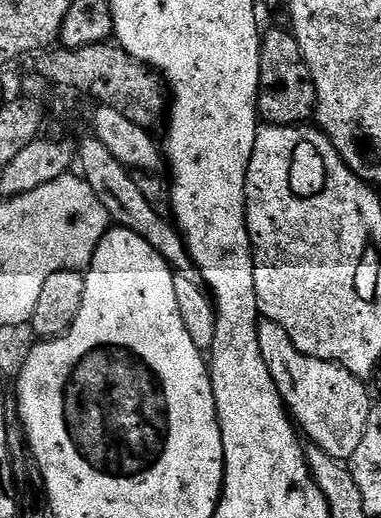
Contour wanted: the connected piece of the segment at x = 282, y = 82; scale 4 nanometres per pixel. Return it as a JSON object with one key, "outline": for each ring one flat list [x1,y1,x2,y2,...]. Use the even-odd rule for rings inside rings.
{"outline":[[285,27,274,28,262,38,260,50,260,82,258,83,258,114,266,124,279,124,285,128,302,126,315,115,318,99,312,74,304,62,304,54,296,42,293,31]]}

